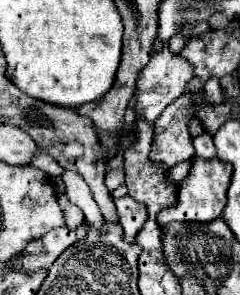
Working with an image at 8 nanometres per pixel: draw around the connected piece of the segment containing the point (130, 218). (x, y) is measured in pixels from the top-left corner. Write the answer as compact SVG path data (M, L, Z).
M124 196L116 198L116 208L120 212L120 226L124 230L124 240L134 240L140 228L144 226L144 220L148 218L146 206L130 196Z

